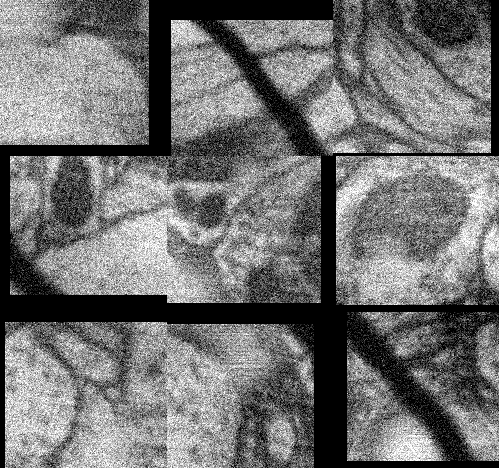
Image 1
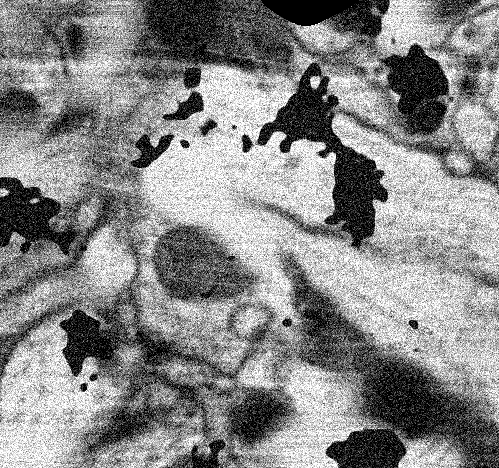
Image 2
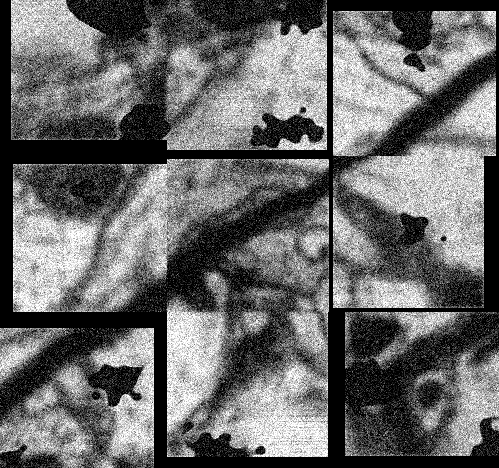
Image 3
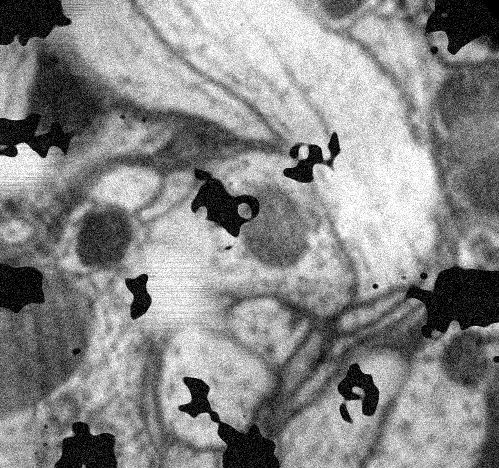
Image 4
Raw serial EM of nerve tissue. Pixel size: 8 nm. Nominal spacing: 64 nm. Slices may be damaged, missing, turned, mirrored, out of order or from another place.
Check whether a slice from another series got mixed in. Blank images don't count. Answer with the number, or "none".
none

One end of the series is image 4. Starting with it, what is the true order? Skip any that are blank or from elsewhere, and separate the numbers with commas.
4, 1, 2, 3

